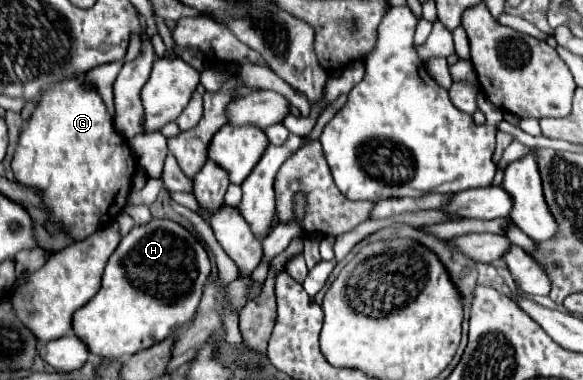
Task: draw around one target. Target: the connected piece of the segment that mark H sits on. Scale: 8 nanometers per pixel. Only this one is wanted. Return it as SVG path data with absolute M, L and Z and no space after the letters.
M150 220L150 224L134 226L128 236L124 236L118 248L112 252L104 276L102 288L98 294L80 310L74 312L72 318L72 332L78 336L90 350L100 358L122 358L152 344L172 336L184 324L194 320L196 308L202 298L202 286L210 274L210 258L204 246L180 224L172 220Z

